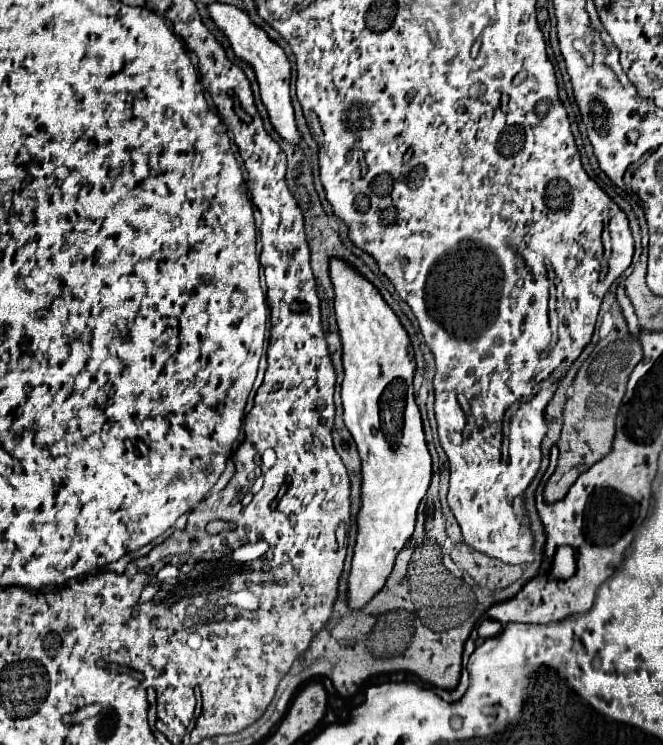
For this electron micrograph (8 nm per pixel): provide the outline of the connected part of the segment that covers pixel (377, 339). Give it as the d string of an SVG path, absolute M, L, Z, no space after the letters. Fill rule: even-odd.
M332 256L328 260L328 276L334 286L334 314L342 340L344 424L354 436L362 458L362 508L358 514L358 540L348 578L350 608L362 608L384 586L396 554L414 532L416 510L430 484L432 458L414 402L412 378L416 360L404 326L376 286L350 262ZM386 404L392 408L390 412L402 414L402 432L398 438L388 438L382 430L382 408Z

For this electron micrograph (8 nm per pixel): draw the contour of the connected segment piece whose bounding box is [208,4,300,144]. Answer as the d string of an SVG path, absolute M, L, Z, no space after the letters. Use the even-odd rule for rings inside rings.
M210 4L208 14L210 14L212 22L218 26L218 30L228 38L230 48L234 50L234 54L238 58L242 58L244 62L248 62L256 70L256 80L260 84L260 96L262 96L262 102L264 102L264 106L266 106L266 110L270 114L270 122L276 128L276 132L284 140L288 140L292 144L298 144L300 134L296 130L294 108L292 108L290 90L288 90L288 86L290 86L290 64L288 64L288 58L286 58L284 50L274 40L270 40L268 34L260 26L256 26L246 12L242 12L236 6Z

